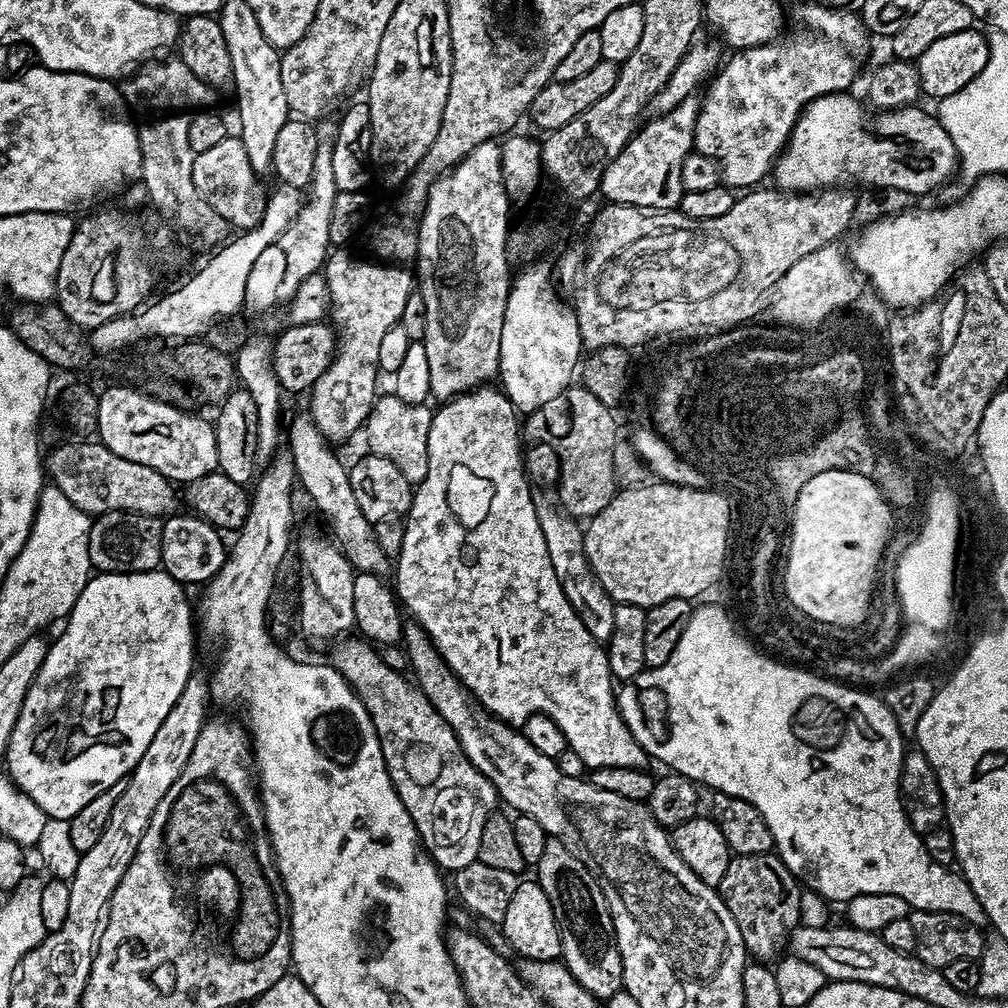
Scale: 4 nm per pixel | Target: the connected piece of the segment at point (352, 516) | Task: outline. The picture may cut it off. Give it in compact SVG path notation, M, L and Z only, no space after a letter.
M301 410L292 420L292 425L286 428L287 451L290 453L298 484L304 487L304 492L316 503L316 508L328 519L332 527L331 535L335 543L340 545L344 557L352 563L356 572L369 572L375 576L384 576L387 568L390 568L390 557L378 546L376 529L373 524L362 514L358 501L354 498L354 490L350 490L350 478L348 468L343 464L330 447L329 441L318 430L318 426L312 420L312 413Z

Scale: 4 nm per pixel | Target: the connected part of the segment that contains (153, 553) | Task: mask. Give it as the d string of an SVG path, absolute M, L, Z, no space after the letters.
M101 512L93 519L88 535L90 562L101 572L155 572L161 567L162 526L159 516L137 512Z

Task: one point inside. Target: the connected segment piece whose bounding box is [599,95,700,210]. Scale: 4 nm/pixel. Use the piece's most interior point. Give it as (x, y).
(648, 174)

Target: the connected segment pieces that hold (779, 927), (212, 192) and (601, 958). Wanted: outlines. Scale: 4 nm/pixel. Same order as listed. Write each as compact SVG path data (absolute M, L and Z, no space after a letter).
M779 855L733 856L726 866L726 874L722 874L718 891L726 910L730 910L734 922L738 922L745 953L756 962L775 961L781 955L779 952L785 951L792 931L800 924L801 881L781 862Z
M230 134L222 138L222 142L210 146L210 150L202 150L192 157L192 181L196 192L210 207L218 210L218 214L222 214L233 229L250 229L262 218L268 197L260 180L254 166L250 166L246 146L239 135Z
M555 838L546 842L546 850L542 850L542 858L534 866L535 879L546 890L546 898L550 898L550 906L554 906L554 918L560 926L560 955L562 963L570 970L570 974L591 996L601 1002L607 1002L615 992L624 986L622 958L616 948L616 935L612 929L612 915L608 909L606 898L600 889L595 875L580 861L565 844Z

